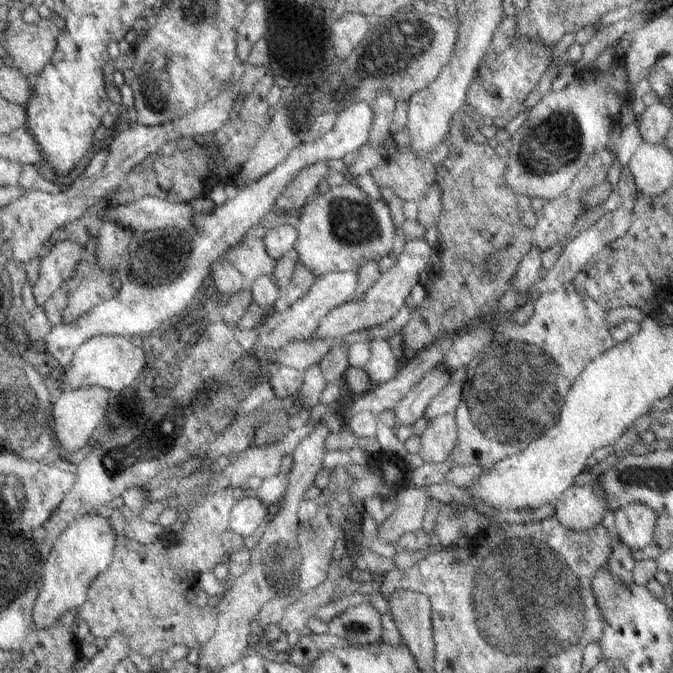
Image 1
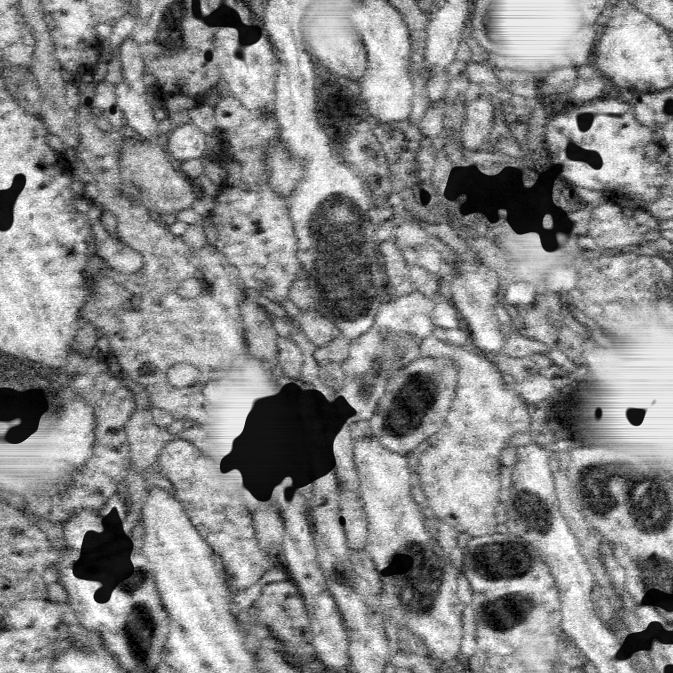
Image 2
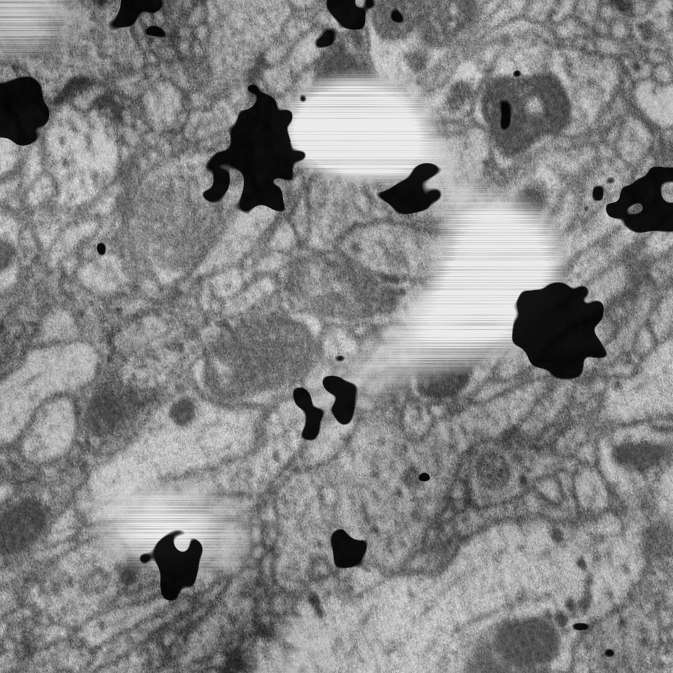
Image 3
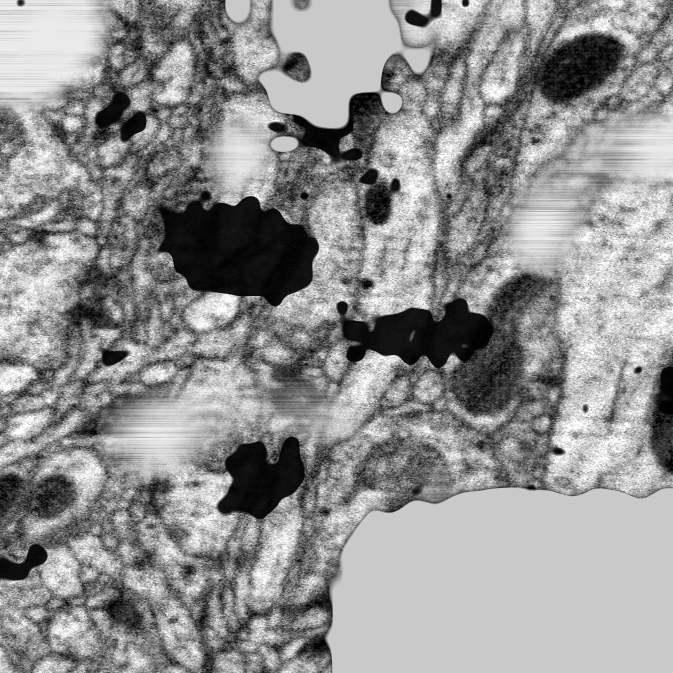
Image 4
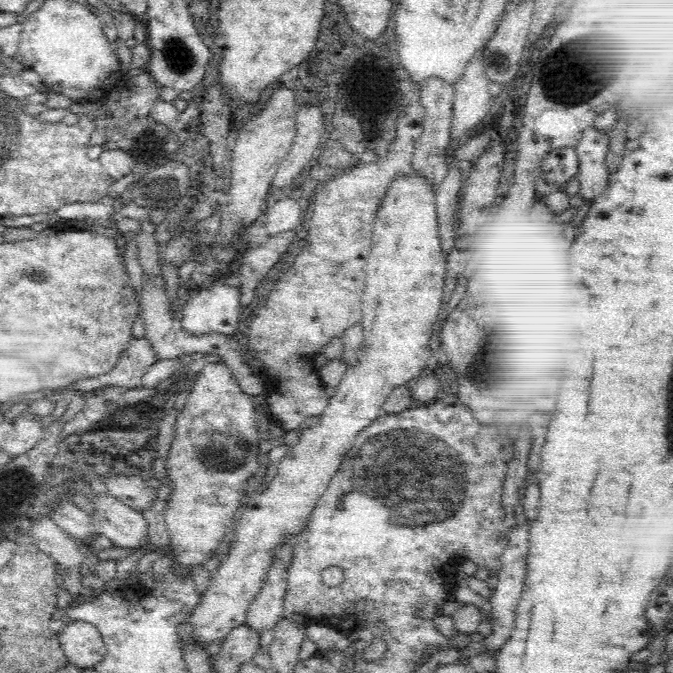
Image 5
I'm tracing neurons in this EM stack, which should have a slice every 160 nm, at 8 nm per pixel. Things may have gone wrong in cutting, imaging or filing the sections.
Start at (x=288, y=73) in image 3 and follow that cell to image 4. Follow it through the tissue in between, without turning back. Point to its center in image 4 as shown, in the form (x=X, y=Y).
(x=26, y=425)

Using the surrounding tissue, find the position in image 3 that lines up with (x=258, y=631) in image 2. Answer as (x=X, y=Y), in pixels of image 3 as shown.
(x=641, y=330)

